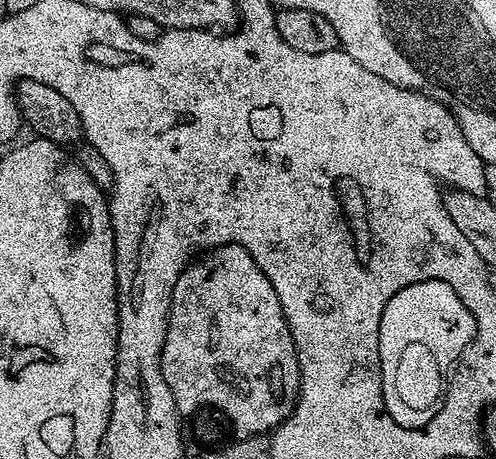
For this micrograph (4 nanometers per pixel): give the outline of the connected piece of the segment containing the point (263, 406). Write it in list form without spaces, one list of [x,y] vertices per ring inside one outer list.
[[[221,244],[205,251],[196,258],[196,268],[180,280],[176,304],[172,304],[168,349],[162,359],[162,378],[166,386],[170,386],[170,394],[174,394],[176,408],[181,414],[211,410],[215,404],[220,404],[220,413],[232,412],[232,420],[254,438],[262,432],[271,433],[283,423],[282,414],[286,414],[286,408],[292,408],[290,394],[293,394],[292,388],[284,388],[284,384],[300,382],[300,368],[294,368],[298,366],[296,347],[292,344],[278,294],[251,254],[237,244]]]

